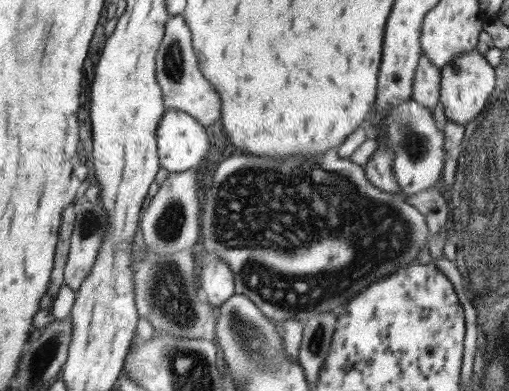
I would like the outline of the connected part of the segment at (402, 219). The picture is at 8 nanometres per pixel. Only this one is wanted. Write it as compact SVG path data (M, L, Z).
M336 148L325 151L325 155L317 155L311 159L301 159L298 155L287 159L269 159L269 157L251 157L251 155L231 155L221 161L211 177L211 185L200 189L199 235L203 245L205 258L215 257L225 259L229 269L233 271L233 286L235 293L245 295L247 299L261 311L261 314L271 320L295 319L303 322L313 314L332 312L335 307L343 306L347 300L359 294L369 285L405 268L408 263L414 263L419 251L425 245L428 237L425 218L417 209L405 202L403 193L388 194L367 181L362 166L355 164L349 158L337 156Z

